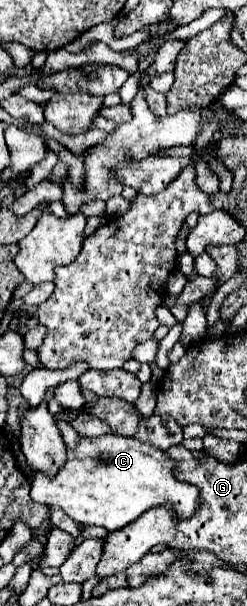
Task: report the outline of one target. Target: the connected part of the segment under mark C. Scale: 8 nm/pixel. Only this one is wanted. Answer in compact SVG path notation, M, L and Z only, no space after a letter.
M80 435L74 449L66 449L66 463L54 477L34 473L30 483L30 497L34 503L44 503L50 507L60 507L76 523L100 525L108 531L116 531L134 519L138 519L146 509L170 501L178 517L190 517L198 503L198 487L178 481L172 475L174 463L164 455L164 451L142 445L134 437L124 439L118 435L84 437Z

